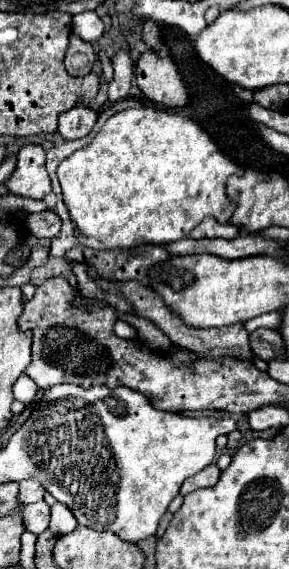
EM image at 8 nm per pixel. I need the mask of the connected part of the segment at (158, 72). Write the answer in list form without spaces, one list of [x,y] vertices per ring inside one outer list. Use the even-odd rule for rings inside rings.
[[[145,51],[135,67],[135,79],[145,97],[163,107],[183,107],[189,101],[177,65],[167,57],[161,59],[155,51]]]

